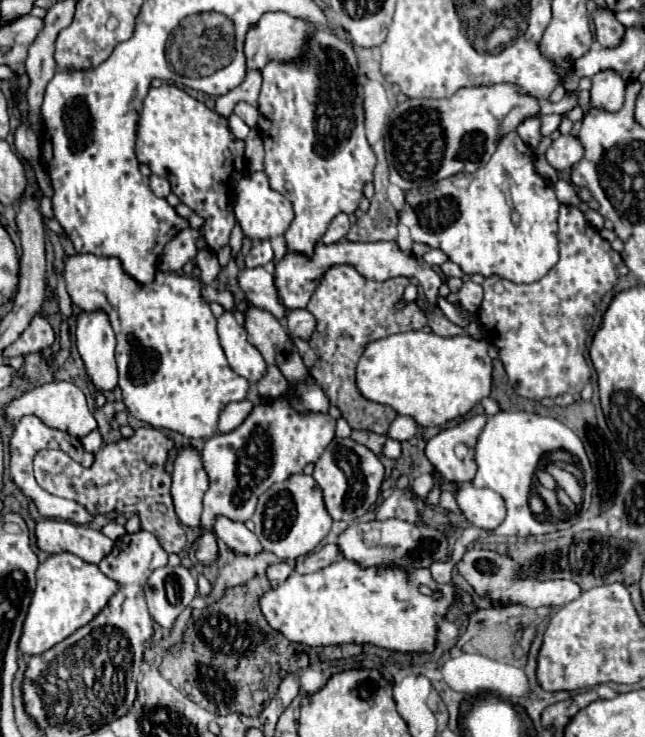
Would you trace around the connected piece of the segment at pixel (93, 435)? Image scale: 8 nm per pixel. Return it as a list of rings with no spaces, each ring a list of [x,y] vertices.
[[[94,430],[88,434],[88,436],[84,436],[84,438],[82,438],[82,444],[84,444],[84,448],[86,448],[88,452],[96,454],[96,450],[102,448],[102,437],[99,431]]]

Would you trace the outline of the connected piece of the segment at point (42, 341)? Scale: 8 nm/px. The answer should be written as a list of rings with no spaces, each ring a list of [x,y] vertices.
[[[34,316],[30,326],[22,332],[20,340],[16,340],[12,346],[4,350],[4,356],[20,356],[20,354],[38,352],[38,350],[50,348],[52,342],[54,342],[54,330],[48,324],[48,320]]]

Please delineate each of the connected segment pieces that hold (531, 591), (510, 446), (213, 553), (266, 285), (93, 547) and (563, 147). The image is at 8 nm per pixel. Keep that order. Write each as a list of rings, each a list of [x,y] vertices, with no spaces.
[[[470,548],[462,556],[462,560],[456,564],[460,574],[468,580],[472,590],[476,594],[488,594],[492,602],[504,602],[504,604],[522,604],[528,608],[540,608],[540,606],[564,606],[572,600],[576,600],[582,590],[572,580],[536,580],[532,576],[520,576],[520,566],[512,562],[508,554],[500,554],[494,550],[478,550]]]
[[[498,412],[488,420],[488,424],[482,430],[478,444],[476,444],[478,472],[472,480],[472,486],[490,488],[490,490],[498,492],[504,498],[506,510],[508,510],[504,522],[490,534],[504,534],[504,536],[534,534],[536,536],[536,534],[556,532],[556,530],[572,526],[572,522],[558,522],[558,524],[540,522],[528,506],[530,486],[532,486],[532,478],[534,478],[536,466],[540,462],[540,456],[544,452],[554,452],[560,448],[568,450],[578,460],[588,460],[582,440],[568,426],[558,422],[556,418],[538,416],[538,414],[530,414],[530,412]]]
[[[276,398],[276,400],[260,400],[250,412],[250,416],[236,430],[226,432],[226,434],[214,434],[212,438],[206,440],[200,456],[204,462],[204,470],[208,474],[210,488],[204,494],[200,536],[192,542],[192,550],[196,552],[196,558],[202,566],[210,566],[212,562],[218,560],[218,538],[212,530],[216,516],[226,516],[234,522],[250,520],[256,510],[256,502],[260,494],[264,494],[264,490],[268,490],[274,482],[282,482],[284,478],[302,472],[306,464],[314,464],[322,456],[324,448],[334,440],[334,426],[336,426],[336,420],[330,414],[300,416],[296,410],[288,406],[288,402],[284,402],[282,398]]]
[[[246,268],[246,270],[242,270],[238,284],[244,290],[244,294],[246,294],[246,298],[250,300],[252,306],[270,312],[278,320],[282,320],[286,316],[284,306],[280,306],[280,300],[276,298],[274,274],[270,274],[266,268],[252,268],[252,270]]]
[[[40,520],[36,524],[36,546],[46,552],[46,554],[58,554],[58,552],[70,552],[82,558],[84,562],[98,564],[104,556],[110,554],[114,542],[106,538],[100,530],[92,530],[90,526],[80,526],[80,524],[70,524],[64,520]]]
[[[570,134],[556,138],[546,152],[546,160],[556,170],[572,168],[582,156],[584,156],[584,148],[582,148],[580,140],[576,136],[570,136]]]

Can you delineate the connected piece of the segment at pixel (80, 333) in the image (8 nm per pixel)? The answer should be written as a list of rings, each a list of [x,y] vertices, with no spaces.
[[[102,310],[82,312],[76,322],[76,346],[84,362],[88,380],[98,392],[114,390],[118,370],[114,360],[116,338],[108,316]]]

